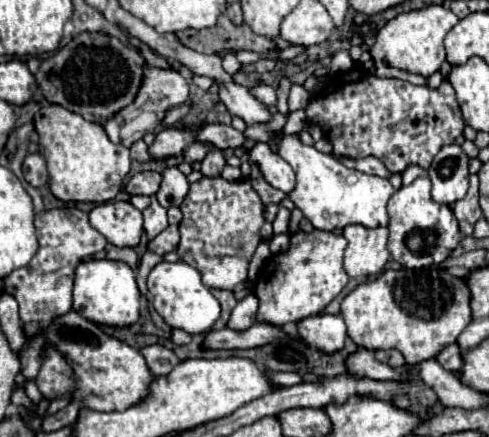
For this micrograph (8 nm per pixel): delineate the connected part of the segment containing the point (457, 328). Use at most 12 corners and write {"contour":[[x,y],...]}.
{"contour":[[445,268],[385,270],[341,302],[347,334],[407,364],[471,322]]}

